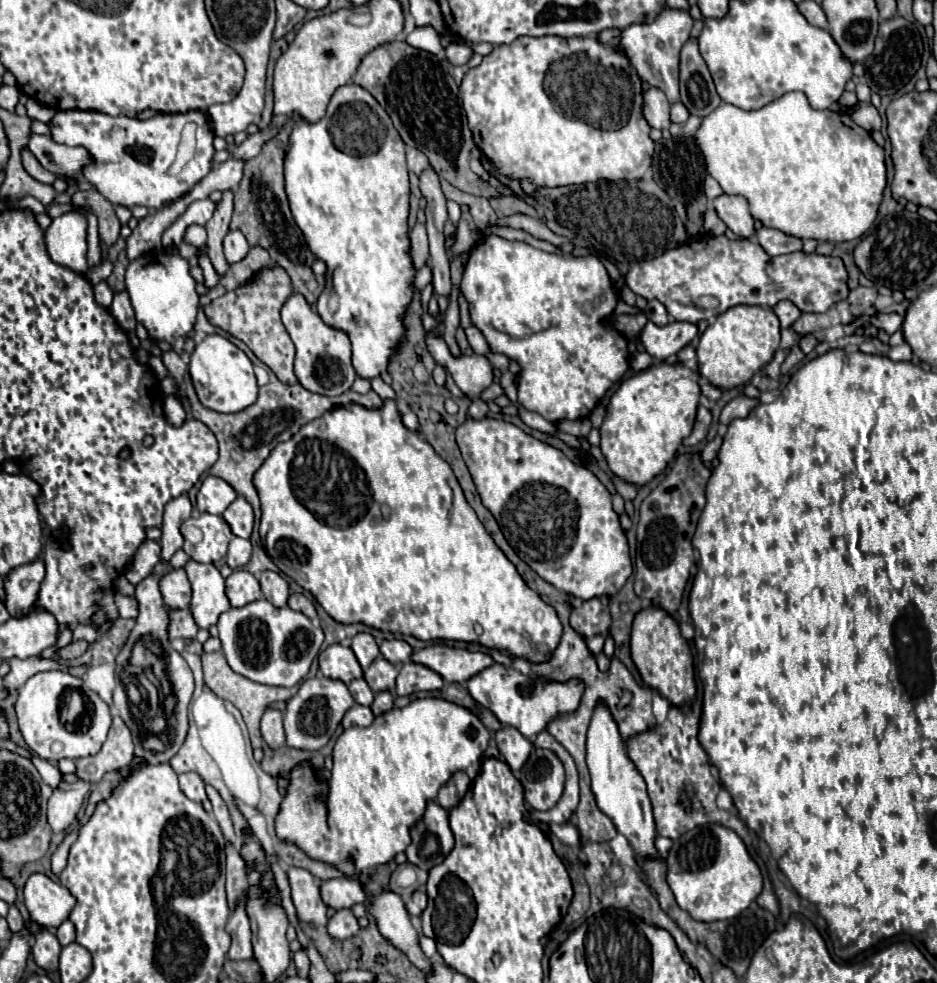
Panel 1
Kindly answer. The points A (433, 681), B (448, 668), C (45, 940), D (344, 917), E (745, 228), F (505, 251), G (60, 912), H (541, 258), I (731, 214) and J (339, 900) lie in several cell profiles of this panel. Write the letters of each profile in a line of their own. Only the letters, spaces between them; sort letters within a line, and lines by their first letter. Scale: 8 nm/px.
A
B
C
D
E I
F H
G
J

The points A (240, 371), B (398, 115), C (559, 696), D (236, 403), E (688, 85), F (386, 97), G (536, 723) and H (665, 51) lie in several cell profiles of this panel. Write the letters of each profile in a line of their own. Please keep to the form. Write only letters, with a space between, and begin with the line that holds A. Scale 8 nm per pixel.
A D
B F
C G
E
H

